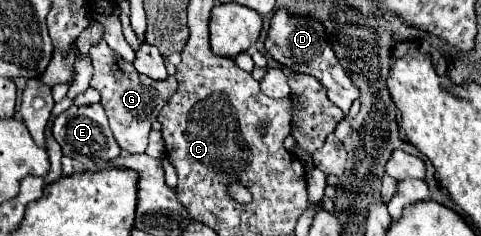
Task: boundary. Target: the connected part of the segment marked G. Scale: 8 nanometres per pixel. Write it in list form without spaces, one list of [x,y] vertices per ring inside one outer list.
[[[105,41],[93,45],[89,55],[93,61],[91,87],[101,93],[101,105],[107,111],[115,141],[127,153],[143,153],[147,147],[147,137],[151,133],[151,123],[159,117],[159,111],[175,93],[177,79],[167,77],[167,81],[151,81],[151,77],[143,77],[141,73],[135,73],[133,63],[125,61]]]

